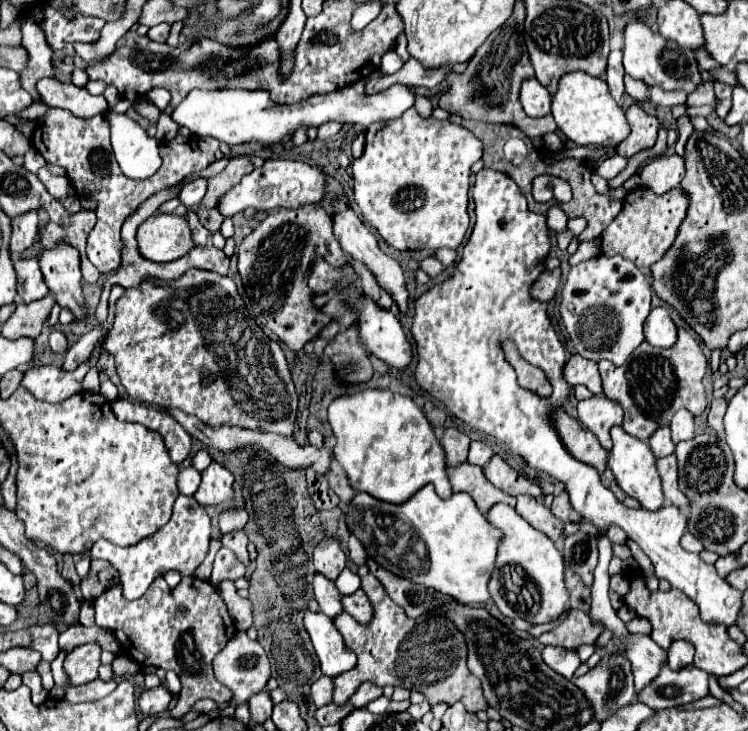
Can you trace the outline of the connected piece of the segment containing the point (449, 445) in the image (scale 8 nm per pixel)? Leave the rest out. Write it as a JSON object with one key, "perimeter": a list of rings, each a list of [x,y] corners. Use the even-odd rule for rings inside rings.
{"perimeter":[[[445,429],[441,445],[443,445],[445,455],[447,455],[447,465],[465,463],[467,453],[469,453],[469,443],[471,443],[471,437],[461,433],[459,429]]]}

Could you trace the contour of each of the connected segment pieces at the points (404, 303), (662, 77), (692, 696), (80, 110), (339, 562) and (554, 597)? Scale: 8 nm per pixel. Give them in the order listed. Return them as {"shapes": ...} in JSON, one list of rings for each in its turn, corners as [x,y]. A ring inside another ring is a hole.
{"shapes":[[[[335,201],[335,217],[333,217],[333,231],[335,231],[335,237],[337,241],[341,243],[341,249],[351,257],[351,259],[357,259],[361,261],[377,279],[377,283],[381,283],[381,287],[385,287],[385,291],[389,291],[389,295],[393,297],[393,301],[397,303],[399,311],[401,313],[407,313],[409,309],[409,291],[405,287],[405,273],[399,265],[397,259],[393,259],[391,255],[385,255],[379,247],[379,241],[377,237],[363,225],[363,221],[357,217],[357,213],[353,209],[349,209],[343,201]]],[[[629,19],[627,27],[625,27],[623,67],[625,67],[627,75],[645,81],[649,87],[657,85],[657,87],[663,87],[667,91],[691,93],[701,83],[695,53],[679,47],[677,43],[661,37],[659,33],[653,33],[649,29],[649,25],[643,23],[643,19]]],[[[663,665],[659,677],[645,687],[645,691],[639,695],[639,701],[651,709],[689,705],[709,695],[707,677],[709,675],[695,665],[689,665],[681,671],[671,671],[667,665]]],[[[53,77],[37,81],[37,93],[47,107],[61,107],[83,119],[103,115],[109,109],[105,97],[93,97],[87,89],[75,87],[71,83],[61,83]]],[[[325,537],[313,551],[313,563],[315,563],[315,571],[325,575],[327,579],[335,581],[339,577],[339,573],[345,569],[345,561],[347,555],[341,549],[337,537]]],[[[497,503],[489,513],[487,519],[491,525],[499,527],[505,537],[499,545],[499,555],[497,555],[497,565],[493,571],[493,579],[489,583],[489,591],[491,597],[495,601],[495,605],[499,607],[499,611],[509,617],[509,603],[505,603],[505,595],[501,595],[501,567],[505,567],[505,563],[513,563],[523,567],[523,571],[527,575],[533,577],[537,589],[541,591],[541,605],[539,611],[535,615],[529,615],[529,623],[531,625],[541,625],[541,623],[551,623],[555,619],[559,619],[567,609],[569,609],[569,591],[565,587],[565,563],[563,563],[563,555],[561,551],[557,551],[555,543],[541,531],[533,529],[513,507],[505,505],[505,503]]]]}

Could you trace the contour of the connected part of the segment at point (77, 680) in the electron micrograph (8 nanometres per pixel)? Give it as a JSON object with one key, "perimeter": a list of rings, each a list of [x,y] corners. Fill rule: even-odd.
{"perimeter":[[[97,643],[91,645],[79,645],[73,649],[63,663],[63,671],[67,675],[69,685],[85,685],[97,679],[97,669],[99,669],[99,655],[101,647]]]}

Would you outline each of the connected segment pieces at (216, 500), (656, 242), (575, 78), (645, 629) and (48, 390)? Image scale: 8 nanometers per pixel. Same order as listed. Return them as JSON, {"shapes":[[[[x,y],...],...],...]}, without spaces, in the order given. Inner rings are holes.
{"shapes":[[[[213,461],[201,475],[203,475],[203,481],[195,493],[197,503],[201,503],[203,507],[209,507],[209,505],[225,503],[233,497],[235,479],[227,471],[227,467]]],[[[649,189],[631,191],[625,197],[623,211],[601,233],[601,253],[605,257],[623,255],[625,259],[633,261],[643,271],[643,275],[651,277],[651,265],[665,255],[677,237],[677,229],[687,215],[687,203],[689,199],[681,189],[671,189],[665,195],[655,195]]],[[[575,71],[561,77],[557,95],[553,97],[551,113],[555,117],[559,131],[577,145],[617,147],[629,135],[629,123],[625,119],[625,111],[609,95],[605,79],[585,75],[583,71]]],[[[635,617],[631,623],[627,623],[627,631],[629,631],[629,633],[649,635],[649,633],[651,633],[651,623],[647,623],[647,621],[641,619],[641,617]]],[[[93,349],[93,355],[89,357],[89,361],[81,363],[75,371],[65,373],[59,367],[33,367],[25,373],[23,377],[23,387],[29,389],[37,399],[41,401],[49,401],[49,403],[61,403],[65,401],[69,395],[75,395],[77,391],[81,391],[81,383],[83,377],[89,373],[91,367],[97,365],[101,355],[101,349]]]]}

